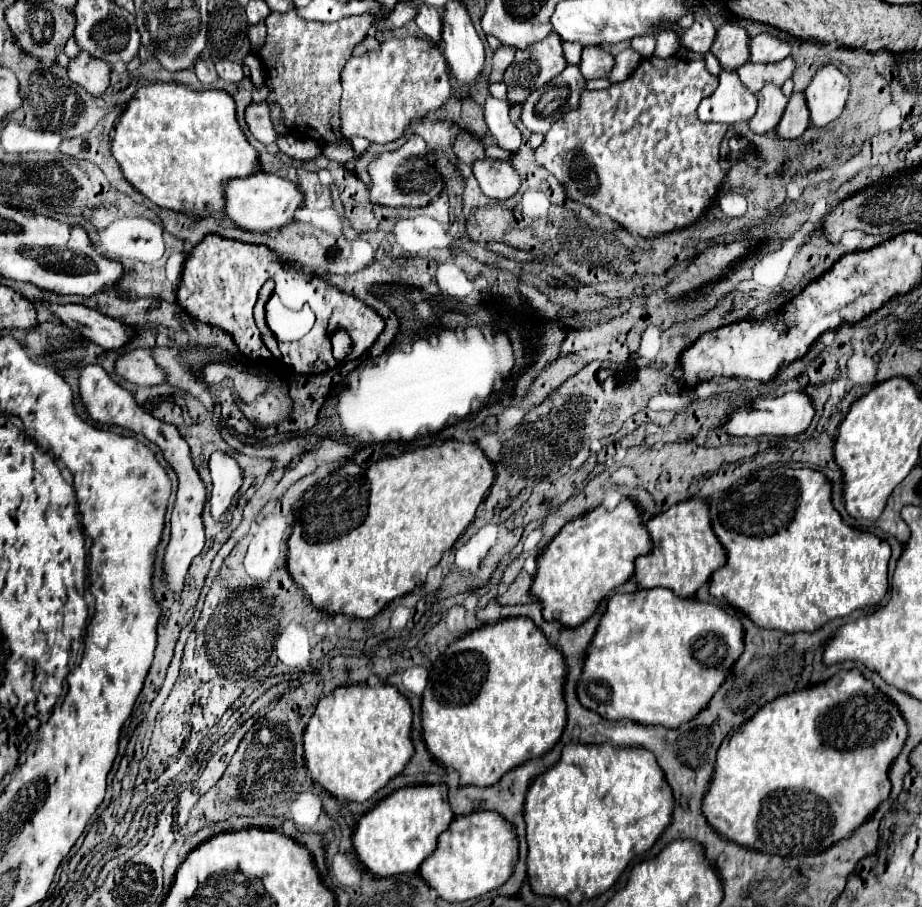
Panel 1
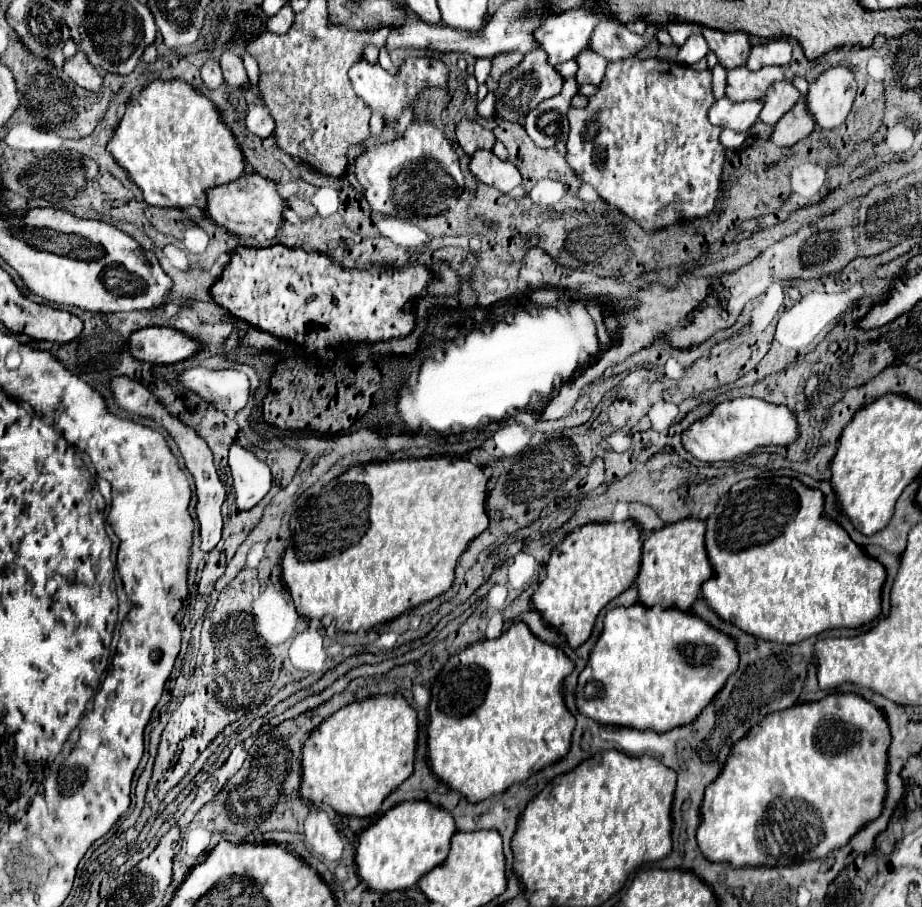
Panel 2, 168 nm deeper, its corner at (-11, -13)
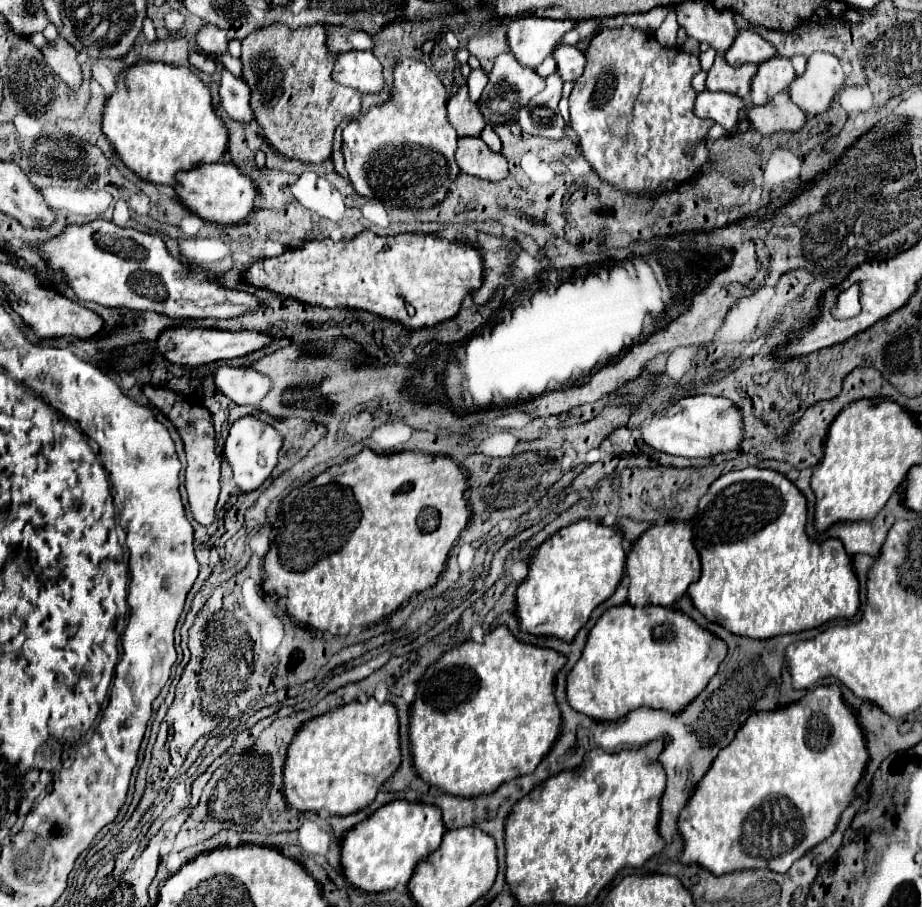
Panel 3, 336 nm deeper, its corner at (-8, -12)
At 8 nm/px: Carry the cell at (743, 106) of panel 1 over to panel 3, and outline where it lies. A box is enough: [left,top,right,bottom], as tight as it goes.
[694,91,746,131]

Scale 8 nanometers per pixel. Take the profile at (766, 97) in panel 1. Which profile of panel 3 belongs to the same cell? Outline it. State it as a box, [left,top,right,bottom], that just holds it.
[752,59,796,107]

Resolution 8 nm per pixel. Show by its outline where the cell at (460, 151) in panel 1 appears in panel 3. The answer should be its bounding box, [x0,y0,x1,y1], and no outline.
[448,87,486,137]

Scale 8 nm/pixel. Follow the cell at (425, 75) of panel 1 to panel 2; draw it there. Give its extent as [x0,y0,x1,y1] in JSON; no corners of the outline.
[349,58,449,126]

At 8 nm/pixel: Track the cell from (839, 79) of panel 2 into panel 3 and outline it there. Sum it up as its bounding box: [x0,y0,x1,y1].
[790,53,846,115]

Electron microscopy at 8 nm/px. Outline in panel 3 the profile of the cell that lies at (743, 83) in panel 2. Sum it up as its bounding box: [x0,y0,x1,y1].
[706,53,758,99]

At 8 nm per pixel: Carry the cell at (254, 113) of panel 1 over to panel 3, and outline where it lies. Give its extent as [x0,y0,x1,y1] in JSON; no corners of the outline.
[220,71,254,123]

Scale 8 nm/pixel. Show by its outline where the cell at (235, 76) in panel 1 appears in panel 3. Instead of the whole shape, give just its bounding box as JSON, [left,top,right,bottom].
[198,23,228,55]

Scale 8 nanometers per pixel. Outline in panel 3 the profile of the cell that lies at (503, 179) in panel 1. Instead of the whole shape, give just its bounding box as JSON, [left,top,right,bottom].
[456,137,508,181]

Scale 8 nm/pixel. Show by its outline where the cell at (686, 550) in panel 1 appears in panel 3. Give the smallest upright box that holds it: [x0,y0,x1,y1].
[626,521,700,607]

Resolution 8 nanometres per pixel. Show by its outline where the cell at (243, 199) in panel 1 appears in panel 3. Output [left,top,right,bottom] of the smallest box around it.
[176,163,256,225]

